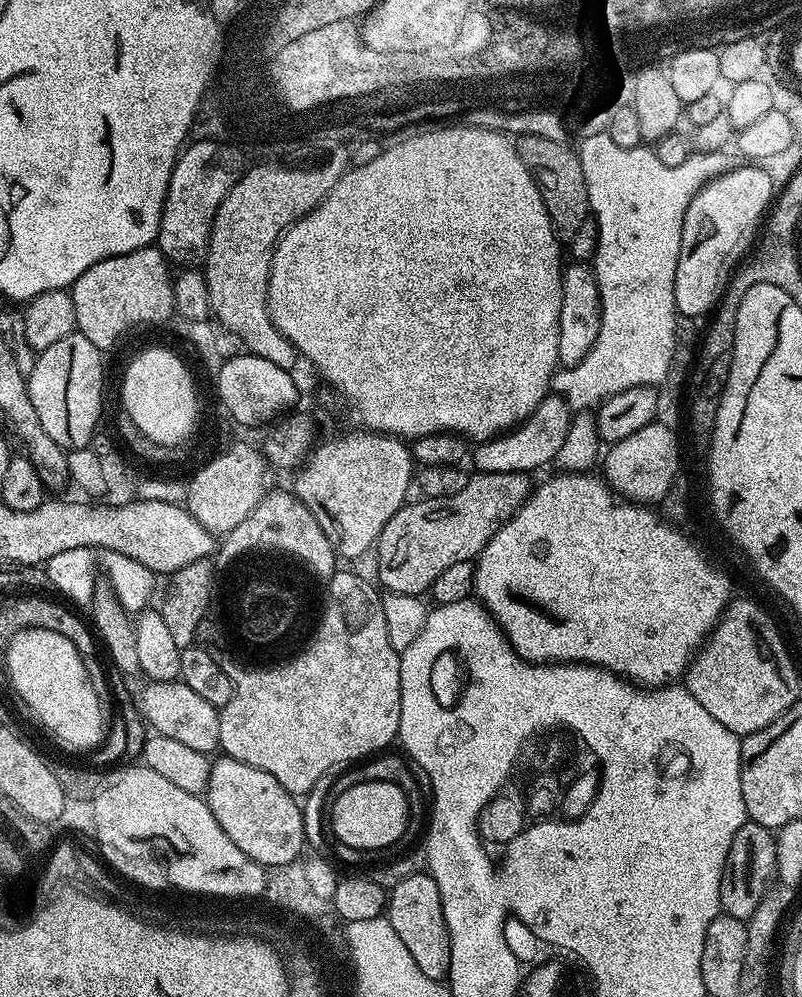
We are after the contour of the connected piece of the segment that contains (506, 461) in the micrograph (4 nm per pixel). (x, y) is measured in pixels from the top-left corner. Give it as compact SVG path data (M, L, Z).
M549 394L542 402L515 428L493 436L491 440L481 440L471 449L473 469L476 472L522 472L533 474L539 468L551 465L556 459L558 450L562 450L562 442L566 442L570 409L560 396Z

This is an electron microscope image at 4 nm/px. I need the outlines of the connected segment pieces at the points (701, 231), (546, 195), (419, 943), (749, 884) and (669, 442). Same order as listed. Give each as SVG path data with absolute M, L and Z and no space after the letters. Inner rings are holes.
M741 166L732 172L716 176L709 184L703 184L688 203L688 209L682 222L678 268L674 274L674 302L676 311L681 317L700 316L703 312L708 311L711 313L719 305L722 298L717 296L716 292L722 296L724 294L724 291L720 289L720 280L729 280L725 276L720 276L720 272L724 272L724 268L732 272L728 264L724 264L724 260L728 260L728 256L732 256L732 252L736 252L736 248L745 248L744 240L752 240L748 237L748 232L757 235L752 224L761 227L762 222L756 216L763 221L774 200L772 180L760 168L763 167Z
M522 136L515 141L514 147L518 158L532 175L532 181L542 194L542 202L546 206L546 214L550 214L552 228L557 240L570 242L582 226L589 223L588 195L586 194L586 178L582 178L582 162L575 151L567 148L567 143L538 138L537 136Z
M427 871L415 873L390 889L386 896L386 917L422 973L443 981L450 970L450 934L442 914L442 898L432 875Z
M745 820L742 826L738 826L738 834L734 834L734 842L730 842L730 850L726 854L720 883L721 913L746 922L758 908L758 902L773 883L775 875L776 837L773 829Z
M653 422L642 426L638 434L630 434L630 438L622 438L607 449L604 460L603 479L613 492L641 506L656 506L666 497L680 466L680 444L676 436L661 422Z

